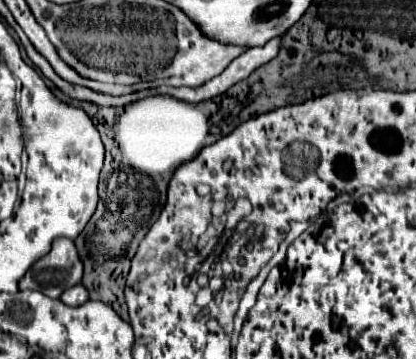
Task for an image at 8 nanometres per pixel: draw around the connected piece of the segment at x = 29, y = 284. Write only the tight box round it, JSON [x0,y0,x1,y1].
[19,238,83,298]

